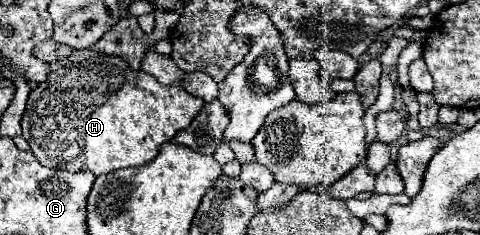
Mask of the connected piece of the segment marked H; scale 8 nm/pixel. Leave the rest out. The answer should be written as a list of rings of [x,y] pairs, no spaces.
[[[86,48],[50,64],[48,78],[32,88],[22,116],[22,136],[42,166],[56,170],[82,168],[90,170],[94,176],[100,176],[120,168],[144,166],[152,162],[160,146],[170,142],[176,132],[188,128],[202,106],[204,100],[188,94],[180,84],[174,84],[172,88],[162,86],[146,72],[132,72],[118,56],[96,56],[90,48]]]

